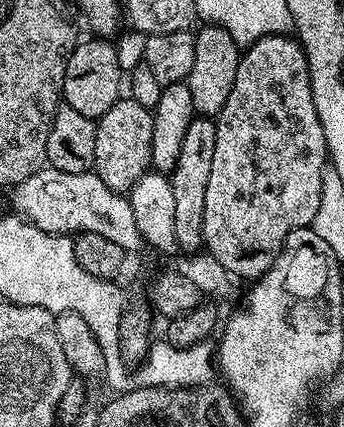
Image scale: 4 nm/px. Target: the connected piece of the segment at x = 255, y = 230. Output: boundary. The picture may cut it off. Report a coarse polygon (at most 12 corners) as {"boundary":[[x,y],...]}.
{"boundary":[[306,50],[239,55],[205,251],[257,278],[313,225],[328,167]]}

